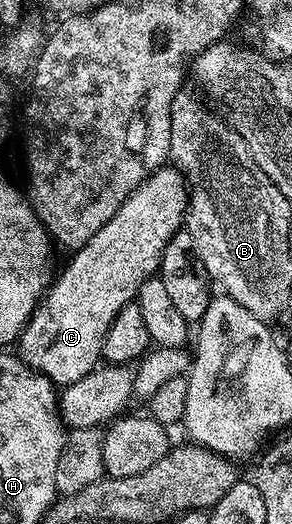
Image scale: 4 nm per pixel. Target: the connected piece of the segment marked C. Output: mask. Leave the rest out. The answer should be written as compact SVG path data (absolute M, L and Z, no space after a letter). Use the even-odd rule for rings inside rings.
M164 164L147 176L147 179L137 187L132 194L123 201L121 208L117 210L113 216L113 220L109 220L109 224L105 224L105 228L101 228L101 232L97 232L97 236L93 236L93 240L85 243L80 250L74 251L70 255L71 258L67 262L67 267L62 267L61 273L54 279L52 286L43 295L43 301L39 307L33 312L33 316L25 324L25 328L19 333L17 339L17 353L31 369L41 372L56 387L62 388L73 384L77 380L81 380L85 376L89 376L91 371L100 365L103 357L103 345L105 344L105 332L109 332L109 324L113 324L113 320L117 316L117 312L121 312L121 308L132 305L138 299L141 284L145 284L145 280L156 277L161 264L161 256L165 252L165 244L169 244L169 240L173 240L173 236L178 230L184 229L185 219L187 217L187 200L189 197L189 187L182 174L170 164Z

